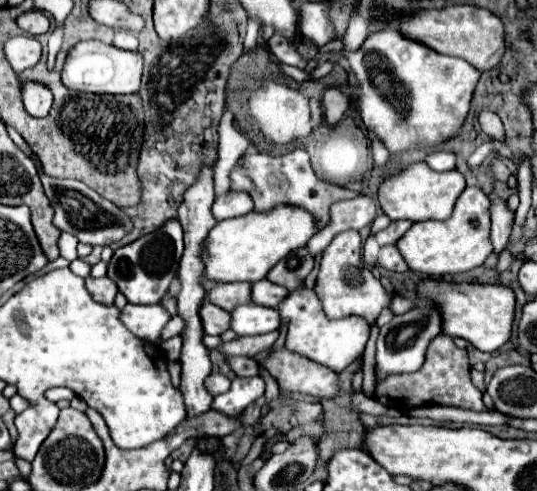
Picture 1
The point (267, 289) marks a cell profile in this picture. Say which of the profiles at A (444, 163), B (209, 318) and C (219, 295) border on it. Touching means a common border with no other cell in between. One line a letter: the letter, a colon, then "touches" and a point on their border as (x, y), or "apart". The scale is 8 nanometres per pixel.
A: apart
B: apart
C: touches (250, 293)

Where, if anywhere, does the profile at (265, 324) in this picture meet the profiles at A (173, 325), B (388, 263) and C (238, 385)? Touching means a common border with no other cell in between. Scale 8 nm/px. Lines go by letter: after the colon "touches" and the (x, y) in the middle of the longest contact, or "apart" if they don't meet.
A: apart
B: apart
C: apart

